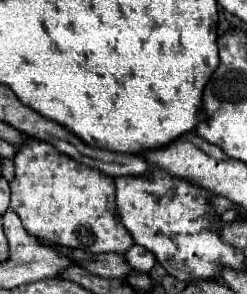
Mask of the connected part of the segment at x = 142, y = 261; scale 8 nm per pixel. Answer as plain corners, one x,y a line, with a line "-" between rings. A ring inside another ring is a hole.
135,244
127,254
125,254
125,260
131,264
131,268
133,270
137,270
137,272
149,272
153,266
155,266
155,256
147,250
147,248
143,248
143,246
139,246
139,244

